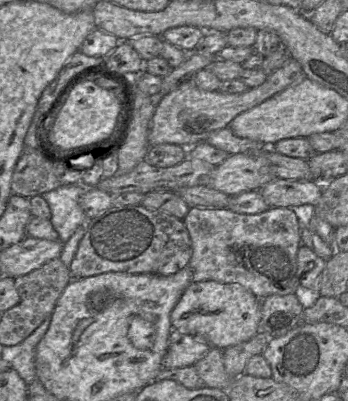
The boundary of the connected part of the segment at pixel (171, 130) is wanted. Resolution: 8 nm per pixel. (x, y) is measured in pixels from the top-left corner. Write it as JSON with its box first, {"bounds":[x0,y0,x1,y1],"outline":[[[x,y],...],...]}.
{"bounds":[148,57,305,149],"outline":[[[289,57],[281,68],[268,75],[262,85],[249,88],[243,93],[205,91],[198,88],[193,79],[190,79],[156,100],[156,108],[148,134],[149,146],[169,143],[188,149],[200,142],[206,142],[211,133],[229,127],[231,121],[239,114],[261,104],[305,77],[301,64],[296,59]]]}

